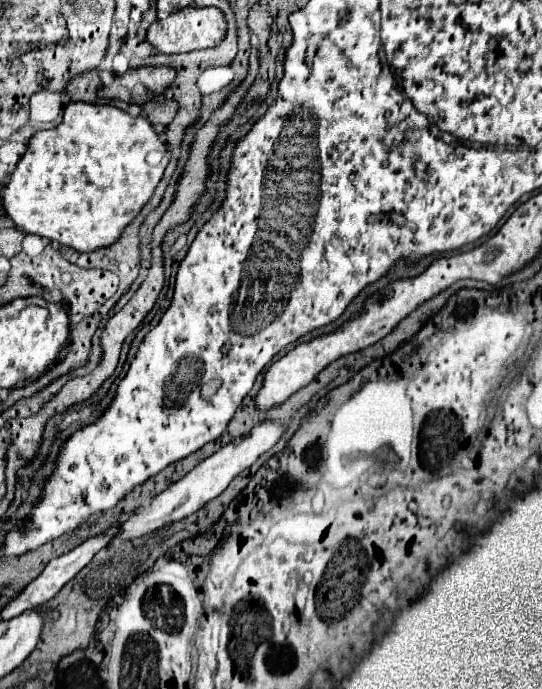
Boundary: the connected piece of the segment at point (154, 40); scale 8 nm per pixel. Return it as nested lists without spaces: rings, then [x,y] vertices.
[[[187,6],[181,8],[179,12],[173,12],[171,16],[163,20],[155,20],[147,28],[147,40],[153,44],[163,54],[179,54],[179,52],[191,52],[191,50],[201,50],[201,48],[213,48],[217,46],[223,36],[225,36],[225,20],[221,10],[217,8],[197,8],[197,6]]]

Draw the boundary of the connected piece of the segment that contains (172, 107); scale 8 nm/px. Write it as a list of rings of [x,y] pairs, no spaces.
[[[157,96],[155,100],[147,102],[141,106],[141,116],[145,116],[151,124],[169,124],[173,120],[173,116],[177,114],[177,104],[173,98],[165,96]]]

